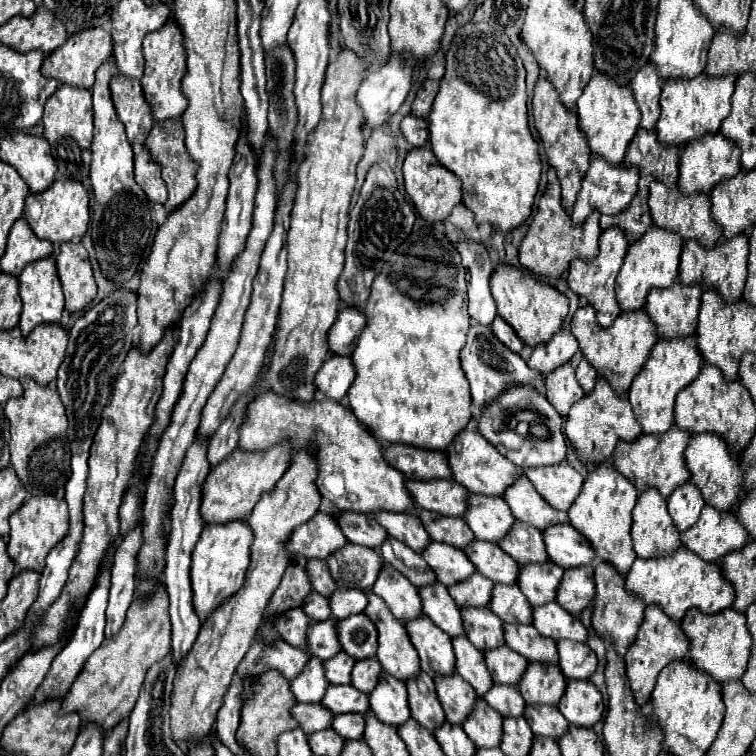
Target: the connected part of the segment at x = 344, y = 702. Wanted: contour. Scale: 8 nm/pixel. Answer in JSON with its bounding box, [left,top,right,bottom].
[324,684,370,714]

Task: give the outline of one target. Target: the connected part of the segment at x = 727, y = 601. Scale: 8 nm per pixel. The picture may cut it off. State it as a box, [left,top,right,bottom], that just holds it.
[626,546,736,620]

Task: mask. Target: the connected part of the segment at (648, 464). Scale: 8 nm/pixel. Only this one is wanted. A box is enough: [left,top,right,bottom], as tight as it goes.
[612,424,692,498]

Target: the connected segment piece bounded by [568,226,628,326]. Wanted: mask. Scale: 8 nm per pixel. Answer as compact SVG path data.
M612 226L612 228L606 228L602 234L600 234L600 252L594 260L582 260L582 258L576 258L570 262L570 274L568 274L568 286L580 296L580 298L586 298L598 312L598 324L602 326L608 326L616 320L616 316L620 314L620 306L616 302L616 292L614 292L614 280L622 268L622 262L624 262L624 256L626 256L626 250L628 250L628 240L626 240L626 234L620 226Z

